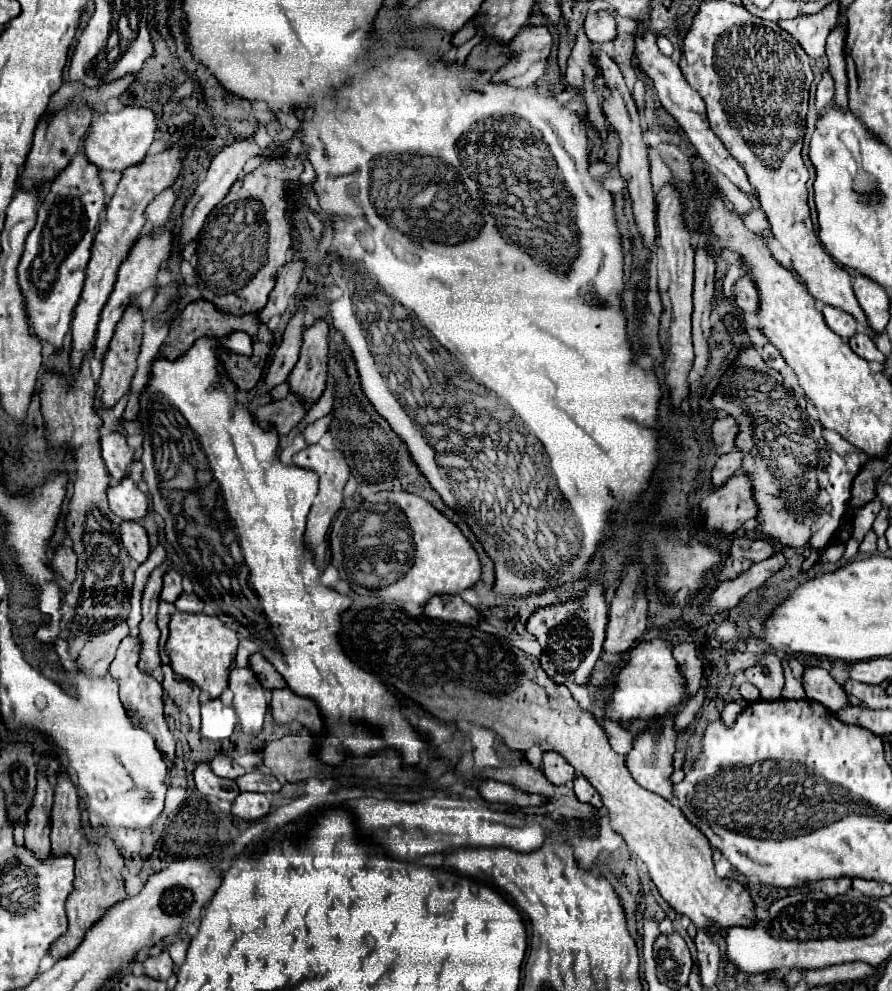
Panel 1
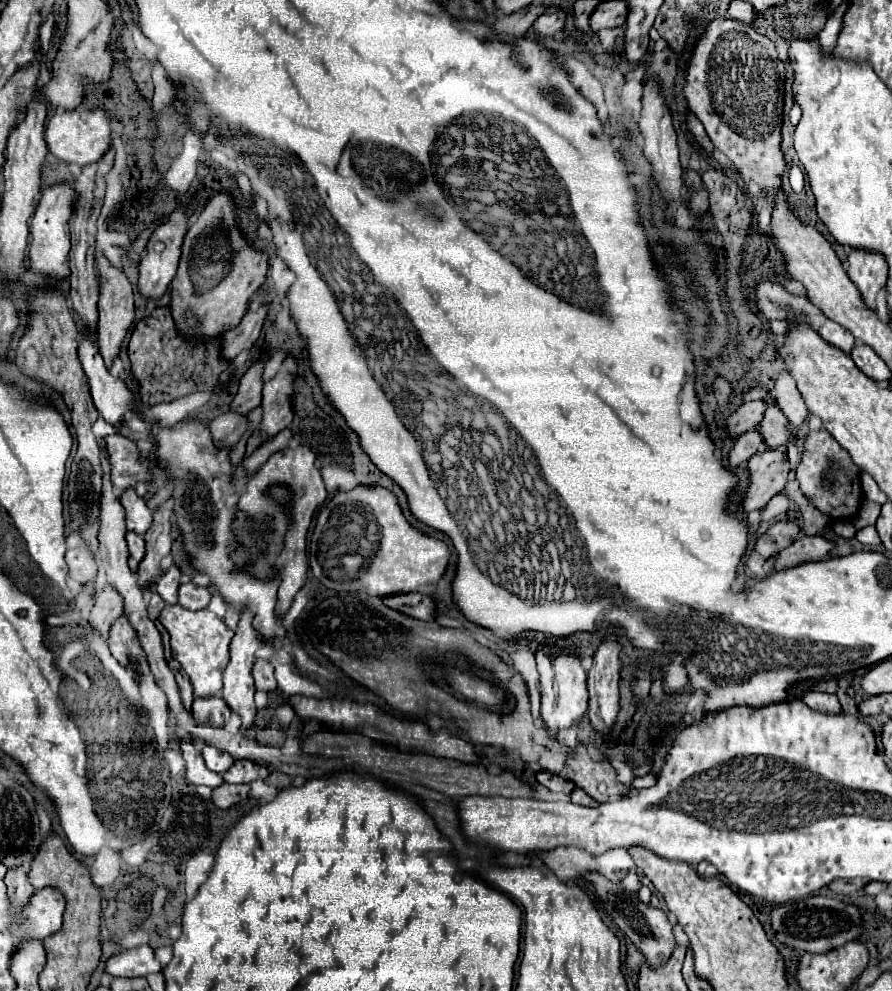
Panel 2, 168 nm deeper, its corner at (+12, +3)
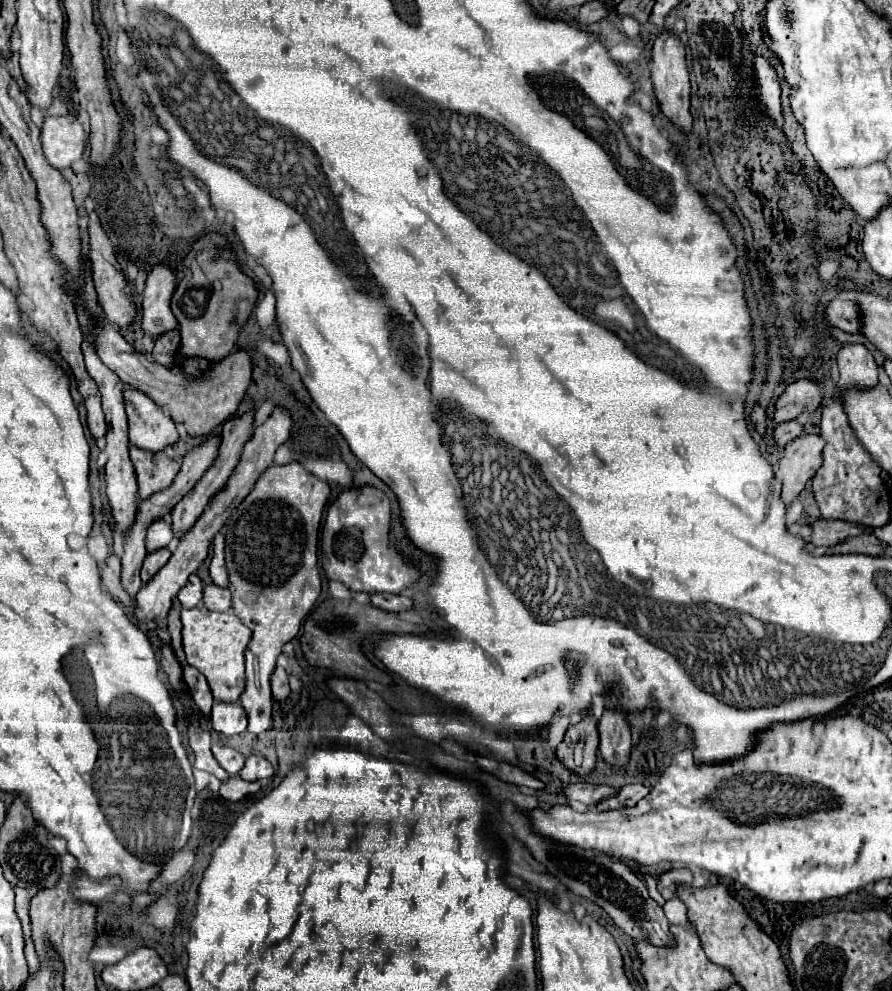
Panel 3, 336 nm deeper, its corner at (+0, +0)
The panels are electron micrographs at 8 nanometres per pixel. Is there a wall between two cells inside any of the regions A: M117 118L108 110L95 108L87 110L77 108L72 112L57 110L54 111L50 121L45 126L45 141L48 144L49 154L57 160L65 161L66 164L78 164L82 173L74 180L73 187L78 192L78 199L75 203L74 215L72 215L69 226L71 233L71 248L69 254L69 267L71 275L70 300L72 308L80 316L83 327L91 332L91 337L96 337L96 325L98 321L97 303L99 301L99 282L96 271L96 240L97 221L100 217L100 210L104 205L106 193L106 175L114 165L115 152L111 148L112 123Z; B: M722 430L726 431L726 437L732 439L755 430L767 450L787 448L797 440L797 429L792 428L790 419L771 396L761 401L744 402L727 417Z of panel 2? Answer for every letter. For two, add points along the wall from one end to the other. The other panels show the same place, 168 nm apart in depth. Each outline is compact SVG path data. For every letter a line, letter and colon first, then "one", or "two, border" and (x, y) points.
A: two, border (110, 147), (98, 160), (81, 166)
B: two, border (763, 400), (765, 408), (760, 420), (754, 427), (755, 429)

